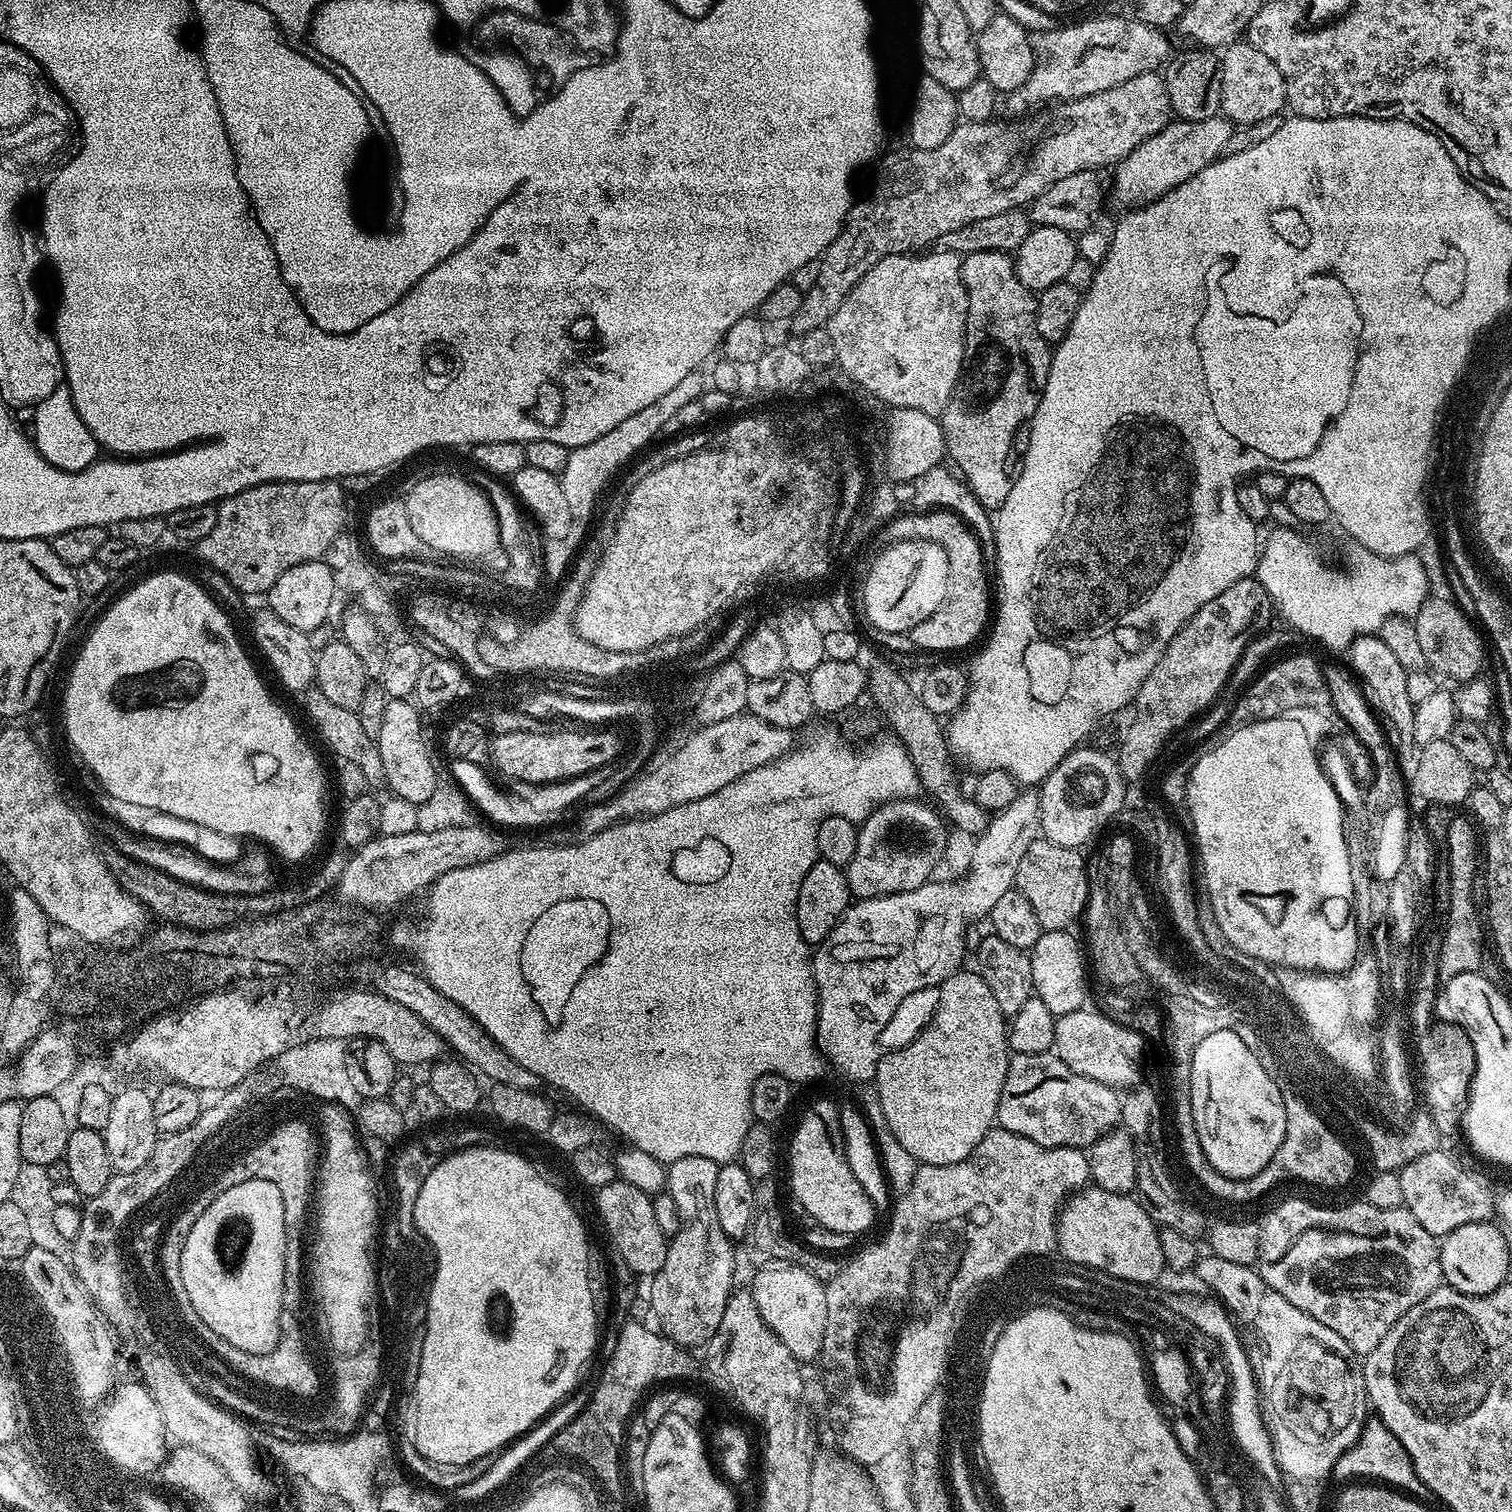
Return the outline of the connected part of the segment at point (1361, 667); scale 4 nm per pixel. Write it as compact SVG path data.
M1379 634L1356 637L1348 645L1346 655L1355 679L1362 685L1364 695L1383 723L1384 733L1388 735L1388 742L1393 752L1400 758L1408 755L1411 757L1417 751L1418 745L1414 738L1416 705L1410 702L1410 694L1406 690L1406 678L1409 672L1400 665L1398 657L1390 651L1386 642L1382 642Z

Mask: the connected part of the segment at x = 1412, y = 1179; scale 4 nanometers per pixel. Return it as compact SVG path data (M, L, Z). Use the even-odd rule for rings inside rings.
M1444 1151L1422 1154L1398 1173L1403 1207L1437 1238L1450 1235L1463 1224L1491 1221L1496 1211L1493 1189L1486 1189L1480 1179L1463 1174L1459 1162L1452 1164L1449 1160L1450 1155Z

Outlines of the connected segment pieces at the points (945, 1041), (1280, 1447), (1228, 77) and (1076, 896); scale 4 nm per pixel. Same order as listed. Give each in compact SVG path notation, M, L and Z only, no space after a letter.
M958 971L950 978L946 978L938 987L941 998L938 1000L937 1009L934 1010L933 1017L930 1018L930 1022L925 1029L905 1048L885 1051L876 1061L876 1078L874 1081L876 1092L874 1092L874 1099L882 1106L882 1114L886 1118L888 1128L894 1134L894 1138L898 1138L898 1142L902 1142L905 1150L914 1154L914 1158L920 1164L962 1162L962 1158L969 1156L974 1150L974 1146L978 1146L978 1142L982 1142L984 1135L996 1124L996 1111L1002 1094L1002 1082L1006 1082L1006 1070L1010 1059L1006 1017L1002 1014L1002 1010L998 1010L998 1001L994 999L994 994L990 994L990 986L986 986L986 982L980 976L979 971Z
M1206 1254L1197 1259L1194 1276L1227 1308L1239 1327L1240 1341L1244 1343L1254 1378L1258 1382L1264 1419L1268 1433L1272 1435L1274 1454L1281 1473L1289 1471L1296 1476L1320 1476L1327 1472L1332 1475L1334 1462L1338 1462L1338 1458L1342 1458L1342 1454L1354 1446L1365 1420L1370 1416L1369 1406L1364 1403L1368 1396L1364 1369L1356 1352L1350 1350L1350 1346L1346 1346L1346 1342L1342 1342L1342 1338L1338 1338L1330 1326L1322 1326L1318 1318L1310 1318L1310 1314L1286 1302L1278 1290L1270 1290L1255 1267Z
M1233 42L1220 56L1220 112L1233 125L1260 124L1285 111L1284 83L1278 66L1247 42Z
M1037 838L1030 842L1022 862L1018 862L1014 888L1030 902L1041 929L1045 932L1063 932L1083 917L1088 905L1088 868L1084 865L1083 851L1058 846L1054 842Z

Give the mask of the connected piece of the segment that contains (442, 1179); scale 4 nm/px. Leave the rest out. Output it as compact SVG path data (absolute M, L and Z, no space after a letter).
M479 1146L462 1149L446 1155L440 1164L434 1166L422 1188L418 1193L417 1201L414 1205L413 1222L416 1224L416 1230L430 1247L436 1251L436 1272L431 1273L430 1287L428 1290L428 1317L424 1324L424 1341L422 1342L421 1365L418 1366L417 1386L415 1391L416 1413L416 1434L414 1441L417 1451L426 1459L431 1460L434 1465L470 1465L476 1459L482 1458L483 1455L499 1453L501 1450L508 1448L517 1438L524 1436L529 1429L537 1422L544 1419L565 1396L571 1396L576 1384L580 1380L580 1371L584 1368L584 1363L592 1356L592 1351L596 1348L596 1300L592 1297L592 1280L588 1277L588 1236L584 1233L584 1224L580 1221L580 1216L576 1213L576 1208L547 1180L546 1177L540 1176L540 1172L528 1160L523 1160L516 1152L507 1152L504 1148L492 1148L496 1146Z

